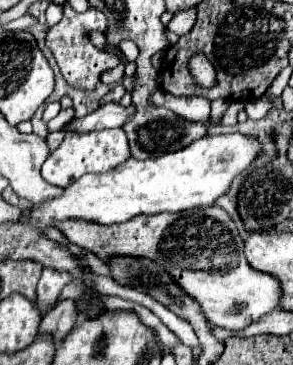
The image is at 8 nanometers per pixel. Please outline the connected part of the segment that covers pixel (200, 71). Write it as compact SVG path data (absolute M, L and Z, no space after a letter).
M195 52L195 54L191 56L187 68L189 68L189 74L191 74L191 78L195 80L197 86L207 88L207 90L211 90L211 88L217 86L215 68L211 66L211 62L205 58L203 52Z

